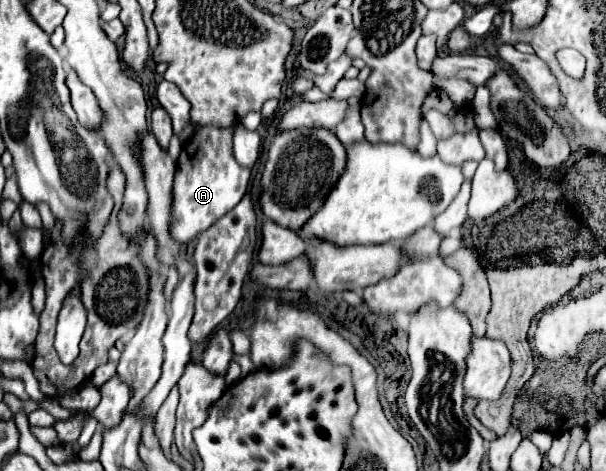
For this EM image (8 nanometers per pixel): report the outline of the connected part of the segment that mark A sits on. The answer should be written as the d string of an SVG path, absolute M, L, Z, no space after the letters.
M195 126L193 138L185 142L179 160L177 160L177 170L175 170L175 180L173 180L173 224L171 224L171 238L176 241L176 245L185 244L199 236L203 230L213 226L217 218L225 216L237 202L243 198L247 184L249 184L249 168L243 168L237 164L233 156L233 130L231 128L215 128L215 126Z

